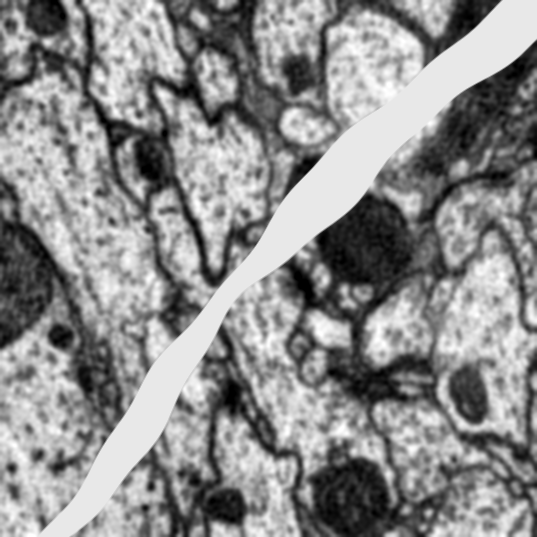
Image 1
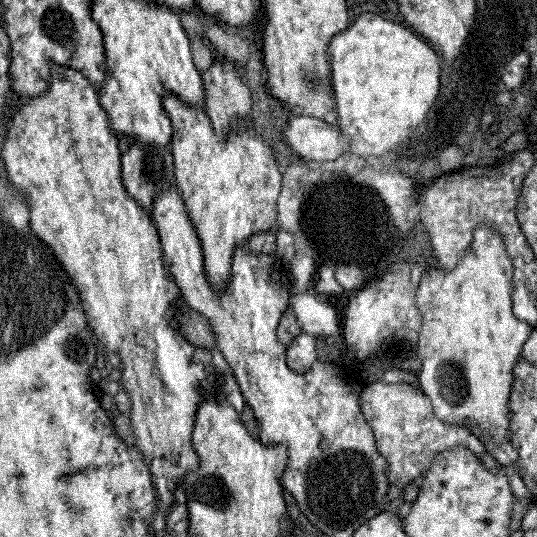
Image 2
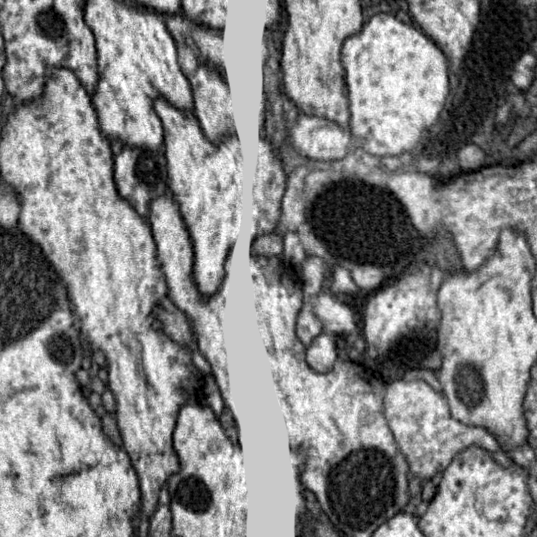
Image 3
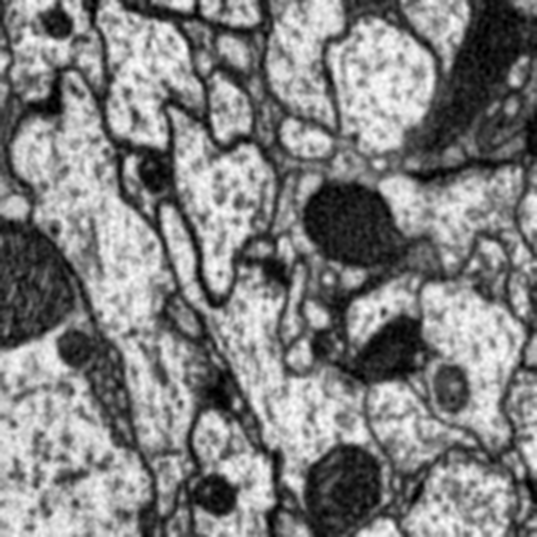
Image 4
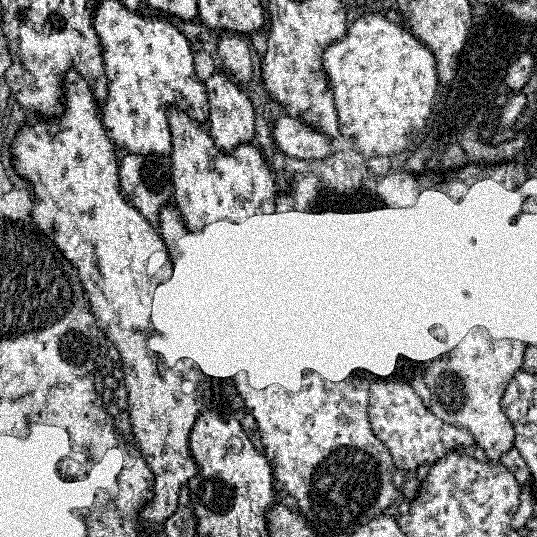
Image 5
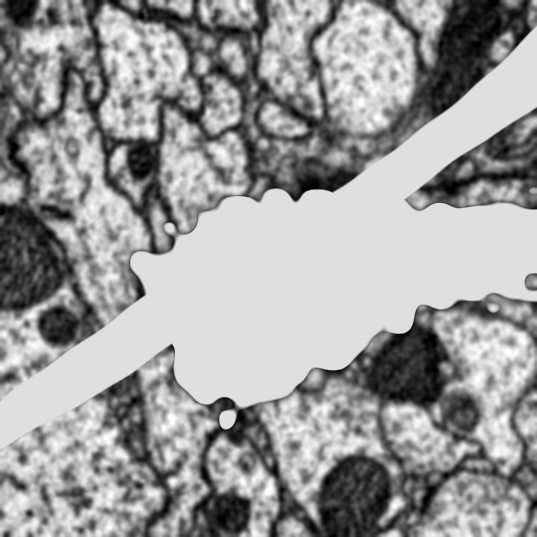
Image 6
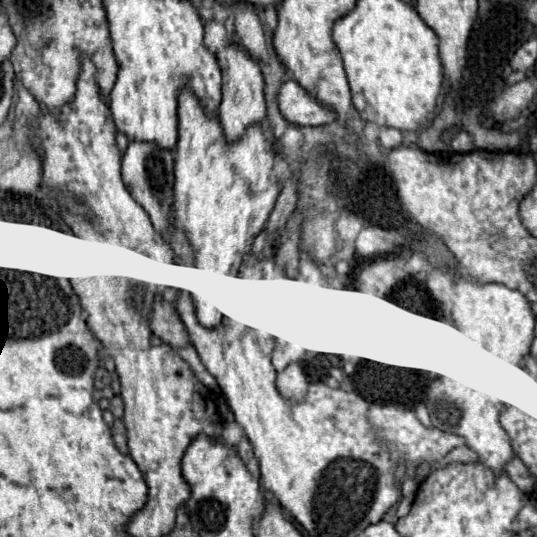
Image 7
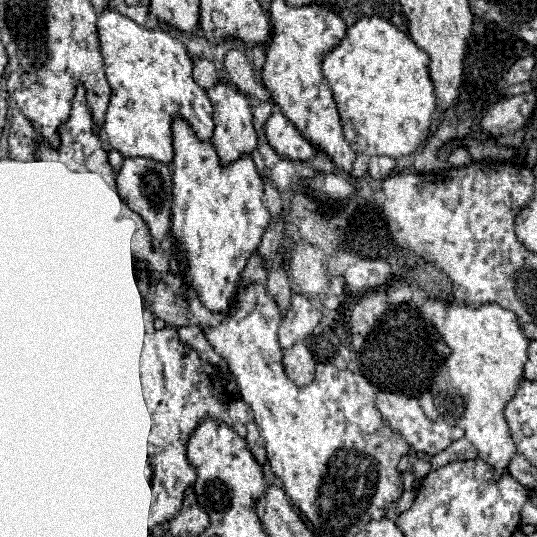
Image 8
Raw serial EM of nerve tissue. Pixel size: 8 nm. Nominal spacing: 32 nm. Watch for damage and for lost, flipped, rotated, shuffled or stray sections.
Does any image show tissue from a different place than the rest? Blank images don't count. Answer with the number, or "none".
none

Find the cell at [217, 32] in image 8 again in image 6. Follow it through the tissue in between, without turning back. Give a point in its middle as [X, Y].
[226, 0]

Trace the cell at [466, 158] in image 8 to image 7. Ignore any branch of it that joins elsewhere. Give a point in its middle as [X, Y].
[463, 143]

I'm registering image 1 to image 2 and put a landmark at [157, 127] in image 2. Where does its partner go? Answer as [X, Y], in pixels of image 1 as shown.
[150, 120]

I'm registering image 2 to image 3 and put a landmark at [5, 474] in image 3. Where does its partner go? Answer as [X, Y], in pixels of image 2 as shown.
[10, 474]

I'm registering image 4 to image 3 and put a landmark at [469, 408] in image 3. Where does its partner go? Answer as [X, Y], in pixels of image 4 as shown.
[452, 408]

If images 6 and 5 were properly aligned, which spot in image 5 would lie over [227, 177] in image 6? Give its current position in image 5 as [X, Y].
[248, 204]

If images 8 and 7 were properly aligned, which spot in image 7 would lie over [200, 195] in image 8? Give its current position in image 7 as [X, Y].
[202, 190]

